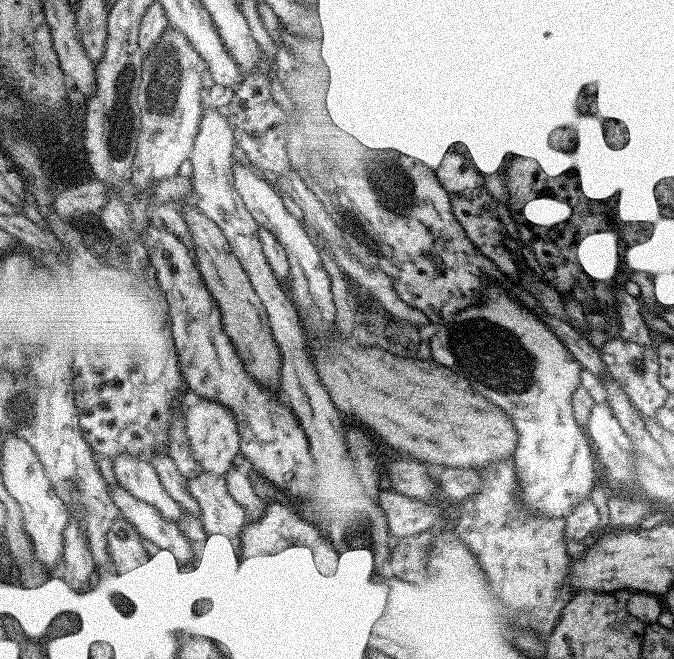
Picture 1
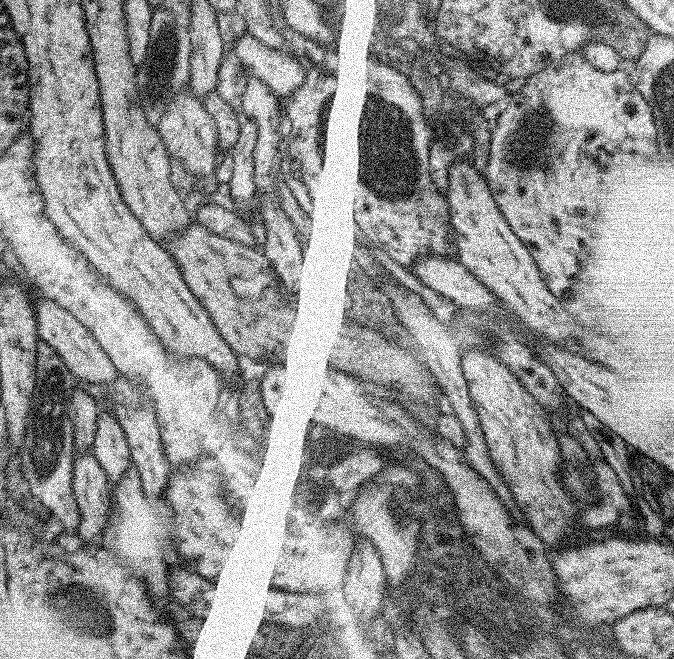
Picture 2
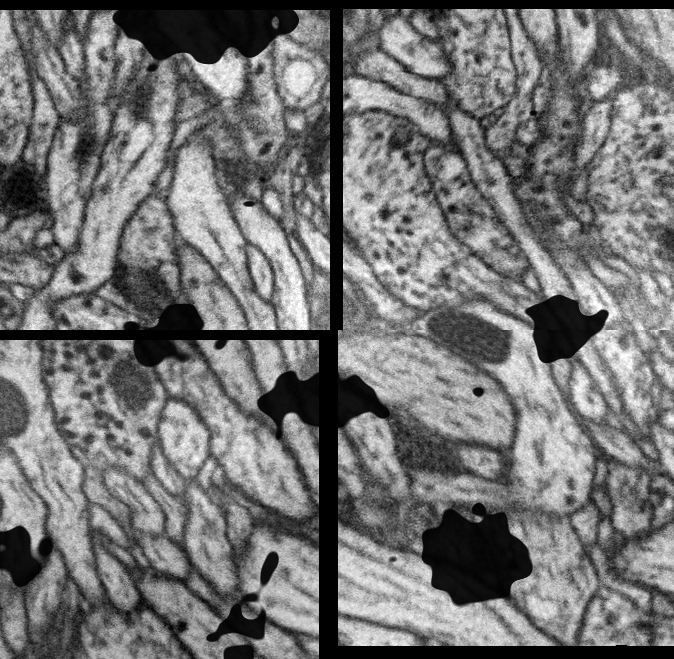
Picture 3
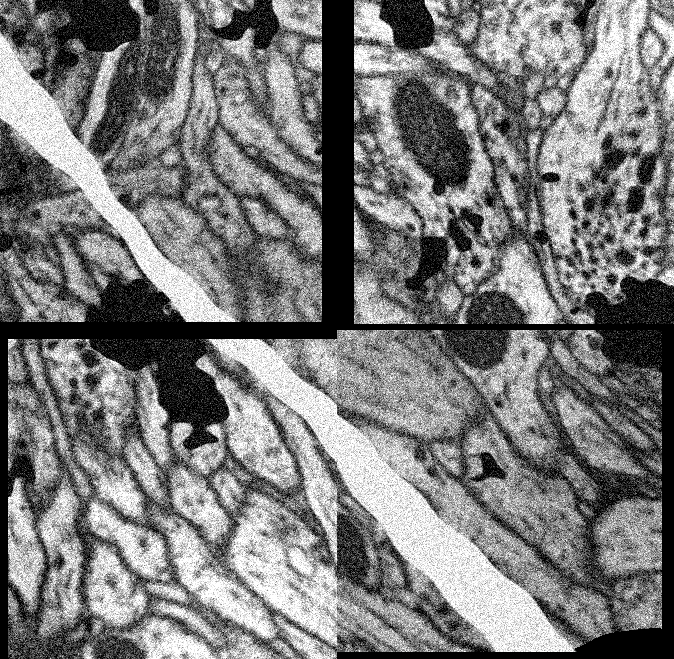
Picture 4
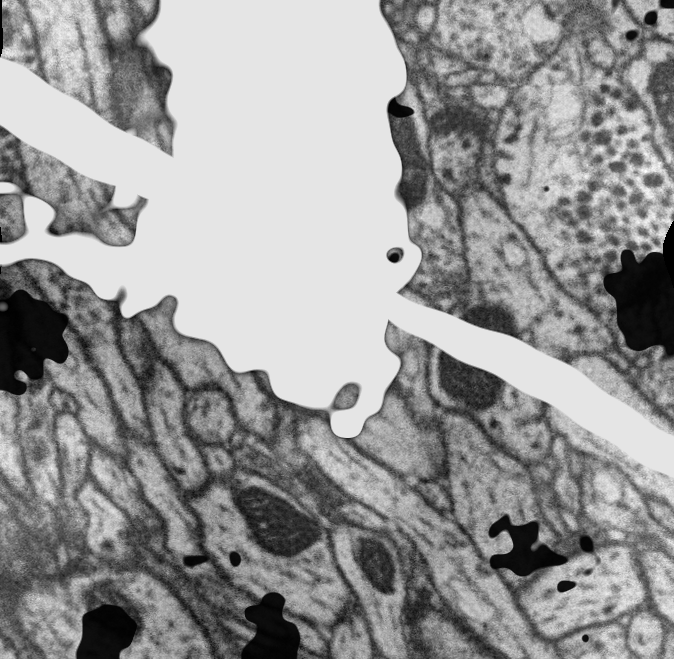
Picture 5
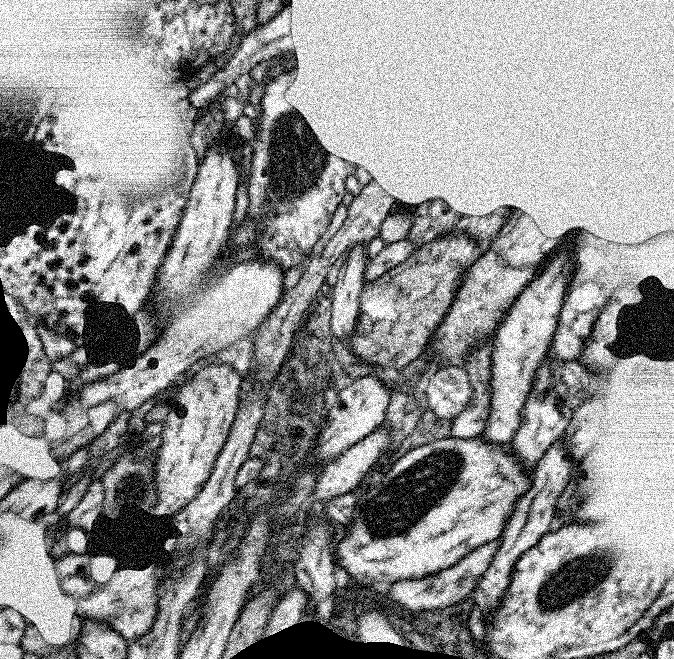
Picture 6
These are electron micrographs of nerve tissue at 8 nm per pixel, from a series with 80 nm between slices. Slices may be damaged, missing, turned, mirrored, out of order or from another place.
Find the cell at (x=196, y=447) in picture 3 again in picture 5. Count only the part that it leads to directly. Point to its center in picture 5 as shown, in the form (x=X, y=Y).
(x=209, y=419)

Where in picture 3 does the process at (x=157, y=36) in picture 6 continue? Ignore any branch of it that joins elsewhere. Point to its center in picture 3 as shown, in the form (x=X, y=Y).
(x=469, y=14)

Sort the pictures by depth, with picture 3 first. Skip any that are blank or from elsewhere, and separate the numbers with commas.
3, 1, 4, 5, 2, 6

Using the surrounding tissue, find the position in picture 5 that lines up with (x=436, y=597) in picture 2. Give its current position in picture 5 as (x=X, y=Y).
(x=418, y=648)

